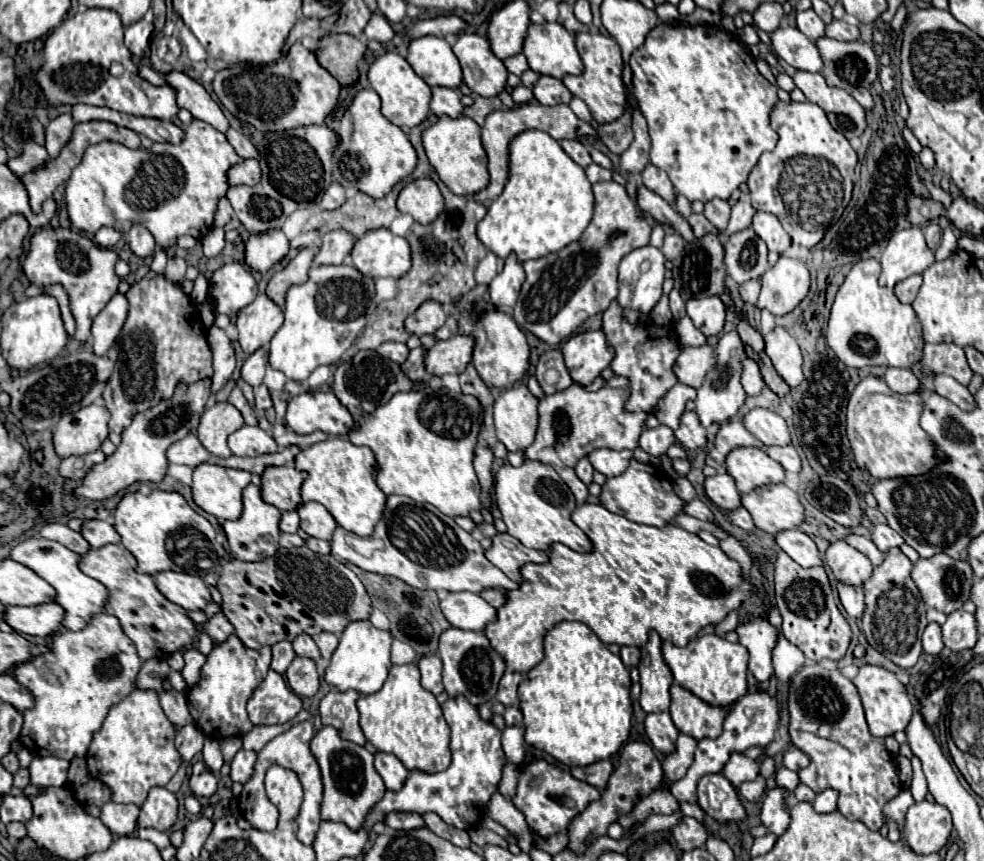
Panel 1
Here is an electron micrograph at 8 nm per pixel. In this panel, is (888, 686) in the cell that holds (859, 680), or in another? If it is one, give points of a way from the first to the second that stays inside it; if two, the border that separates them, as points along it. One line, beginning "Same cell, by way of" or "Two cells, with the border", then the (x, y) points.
Same cell, by way of (873, 684)

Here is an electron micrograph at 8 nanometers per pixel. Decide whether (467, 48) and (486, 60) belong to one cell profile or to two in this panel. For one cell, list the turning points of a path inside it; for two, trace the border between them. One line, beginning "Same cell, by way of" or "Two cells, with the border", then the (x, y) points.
Same cell, by way of (477, 55)

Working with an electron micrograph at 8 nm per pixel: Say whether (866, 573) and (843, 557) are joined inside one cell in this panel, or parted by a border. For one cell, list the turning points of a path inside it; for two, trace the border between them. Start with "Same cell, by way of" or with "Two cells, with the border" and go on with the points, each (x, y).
Same cell, by way of (856, 561)

